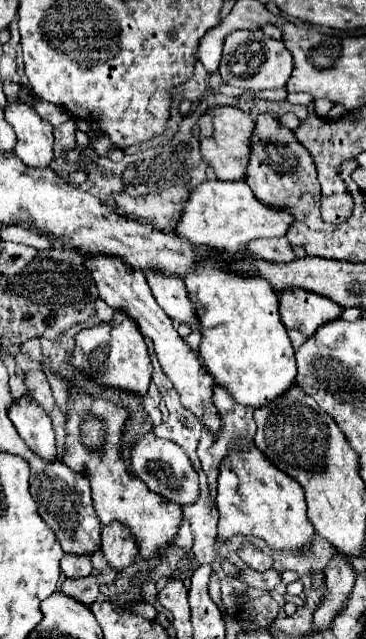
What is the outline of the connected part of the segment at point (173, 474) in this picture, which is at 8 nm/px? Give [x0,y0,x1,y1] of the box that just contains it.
[131,433,199,505]

